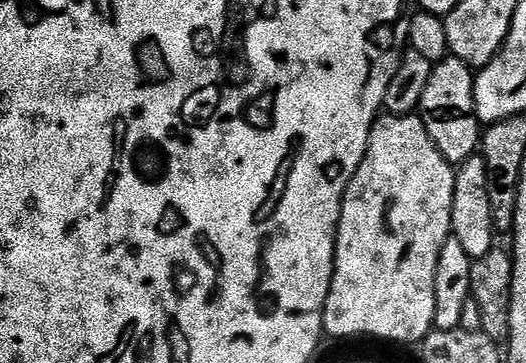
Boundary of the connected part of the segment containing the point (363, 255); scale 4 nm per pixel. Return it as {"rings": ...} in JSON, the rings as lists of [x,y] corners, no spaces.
{"rings":[[[382,115],[373,124],[369,135],[369,145],[365,151],[359,170],[351,178],[341,203],[341,217],[337,227],[337,253],[333,259],[333,281],[325,303],[324,331],[333,336],[390,336],[401,344],[409,344],[413,336],[424,338],[434,331],[435,318],[435,270],[439,266],[439,250],[451,239],[451,206],[453,205],[454,165],[443,158],[443,154],[435,146],[435,142],[427,134],[425,124],[420,115],[391,116]]]}

